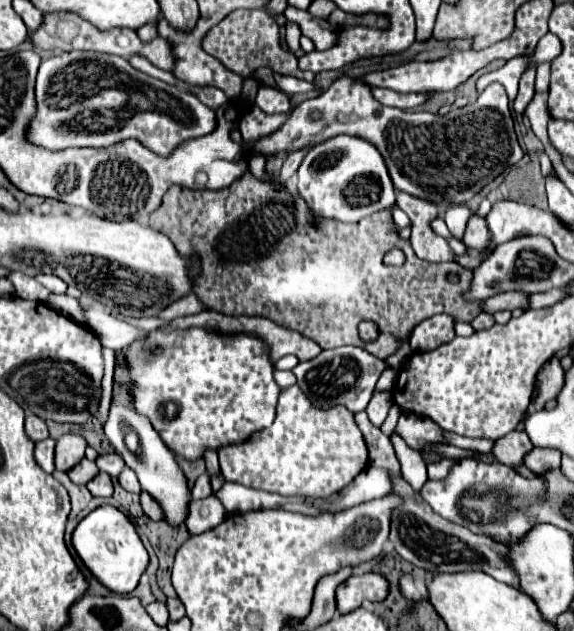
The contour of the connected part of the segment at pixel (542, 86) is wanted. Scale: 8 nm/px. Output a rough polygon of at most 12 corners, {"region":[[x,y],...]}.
{"region":[[551,63],[539,65],[535,91],[545,93],[549,89]]}

